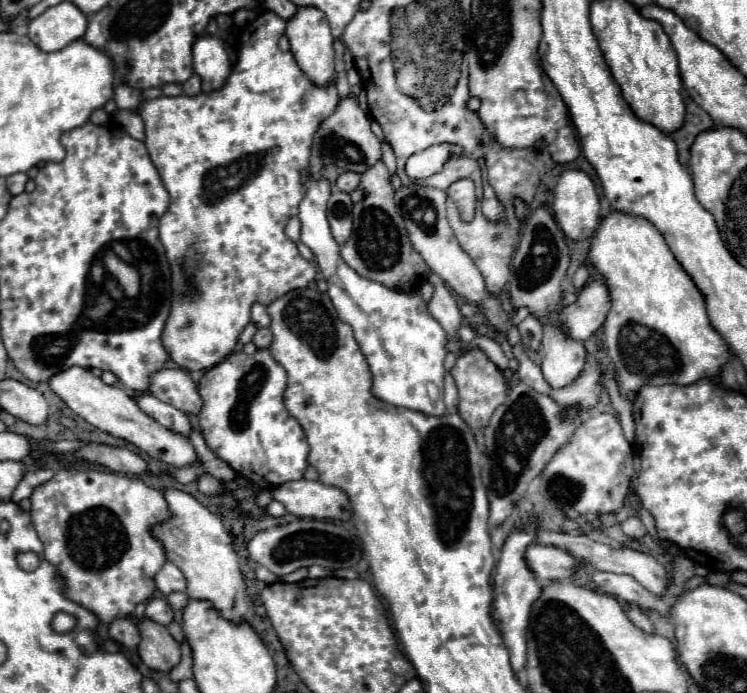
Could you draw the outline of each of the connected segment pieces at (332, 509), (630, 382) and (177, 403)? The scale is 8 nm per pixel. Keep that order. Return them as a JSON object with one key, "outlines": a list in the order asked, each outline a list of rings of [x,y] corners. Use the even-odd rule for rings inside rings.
{"outlines":[[[[319,480],[285,482],[271,490],[273,500],[281,502],[289,514],[317,520],[349,520],[349,498],[335,486],[325,486]]],[[[617,210],[609,212],[605,218],[601,218],[599,228],[591,240],[589,264],[603,276],[609,288],[611,308],[603,324],[605,346],[607,354],[615,364],[619,388],[623,388],[629,400],[635,400],[637,390],[643,384],[687,386],[703,376],[711,378],[719,374],[721,366],[729,362],[731,350],[727,348],[719,332],[715,332],[709,324],[701,292],[697,290],[689,274],[685,274],[681,264],[675,260],[673,252],[661,238],[661,232],[649,220]]],[[[161,368],[153,372],[149,376],[149,392],[189,414],[197,414],[203,404],[191,376],[181,368]]]]}

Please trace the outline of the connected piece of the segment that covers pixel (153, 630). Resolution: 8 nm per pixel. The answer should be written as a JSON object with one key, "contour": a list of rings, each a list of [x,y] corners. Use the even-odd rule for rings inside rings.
{"contour":[[[141,618],[137,620],[137,628],[141,634],[141,642],[139,642],[139,658],[141,662],[151,668],[151,670],[159,670],[159,672],[169,672],[171,668],[175,668],[181,660],[181,646],[171,638],[171,634],[167,632],[165,626],[149,620],[149,618]]]}

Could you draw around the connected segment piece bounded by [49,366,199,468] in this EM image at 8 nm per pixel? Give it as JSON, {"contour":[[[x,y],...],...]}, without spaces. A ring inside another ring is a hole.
{"contour":[[[73,366],[65,372],[59,372],[49,380],[49,386],[73,412],[77,412],[89,424],[93,424],[95,428],[99,428],[111,436],[131,442],[133,446],[137,446],[151,458],[161,460],[161,462],[175,466],[175,468],[199,464],[199,456],[187,436],[177,434],[177,432],[161,426],[153,418],[149,418],[145,412],[141,412],[141,408],[135,404],[135,400],[131,396],[127,396],[119,386],[103,384],[101,378],[93,376],[87,368]]]}

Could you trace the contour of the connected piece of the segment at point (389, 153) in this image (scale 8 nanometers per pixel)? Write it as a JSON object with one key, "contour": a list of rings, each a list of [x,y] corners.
{"contour":[[[382,143],[382,161],[388,167],[388,170],[391,175],[396,172],[396,158],[392,148],[387,143]]]}

